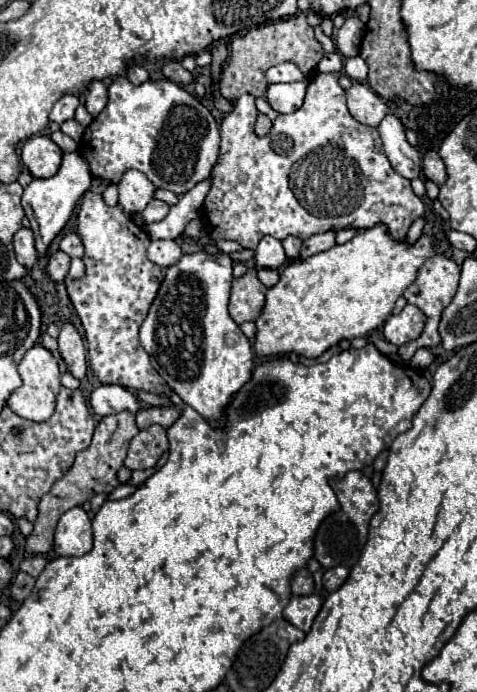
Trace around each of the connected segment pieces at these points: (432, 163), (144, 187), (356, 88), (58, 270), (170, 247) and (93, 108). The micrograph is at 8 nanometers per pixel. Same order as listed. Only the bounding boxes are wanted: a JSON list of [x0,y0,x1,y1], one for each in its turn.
[[423,150,447,186],[117,170,155,212],[347,82,389,126],[47,250,71,282],[147,240,183,266],[85,82,107,118]]

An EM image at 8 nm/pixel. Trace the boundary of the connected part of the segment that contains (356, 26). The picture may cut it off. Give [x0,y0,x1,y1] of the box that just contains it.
[335,14,365,58]

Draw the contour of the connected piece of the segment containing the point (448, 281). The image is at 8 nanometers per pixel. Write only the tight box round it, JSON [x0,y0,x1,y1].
[398,254,459,363]

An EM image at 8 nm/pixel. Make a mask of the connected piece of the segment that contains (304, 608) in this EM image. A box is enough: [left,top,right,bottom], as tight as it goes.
[283,596,321,632]

